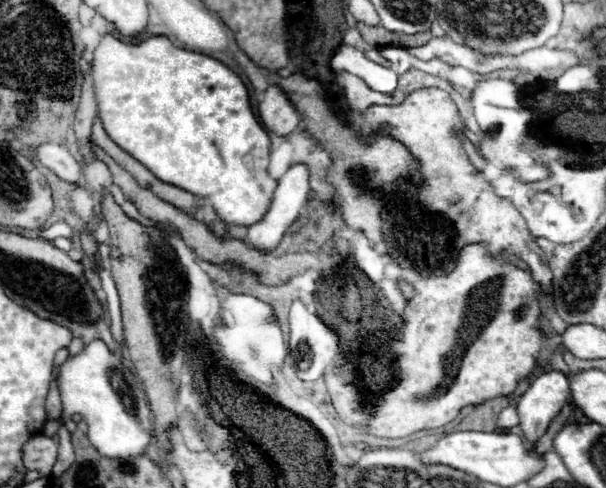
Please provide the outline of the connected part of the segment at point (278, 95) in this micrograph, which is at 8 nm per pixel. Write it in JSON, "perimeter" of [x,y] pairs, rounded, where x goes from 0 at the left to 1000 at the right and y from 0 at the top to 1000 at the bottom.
{"perimeter":[[[446,174],[439,182],[436,203],[426,215],[426,232],[429,232],[429,244],[439,256],[439,264],[462,281],[479,277],[488,268],[488,260],[495,260],[492,227],[475,207],[469,186],[462,186],[462,178],[455,178],[455,174]]]}

